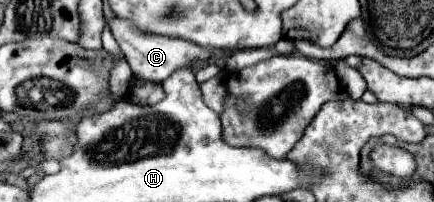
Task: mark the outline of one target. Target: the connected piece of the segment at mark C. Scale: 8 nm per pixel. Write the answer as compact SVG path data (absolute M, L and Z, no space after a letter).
M111 19L107 21L115 41L119 43L127 63L133 69L133 75L143 79L143 81L153 81L153 83L163 83L173 71L181 69L181 67L193 67L195 63L203 63L209 61L213 57L213 53L205 47L199 47L191 41L183 41L183 39L171 39L171 37L163 37L163 35L143 35L141 31L135 31L135 27L131 27L127 23L127 19Z

